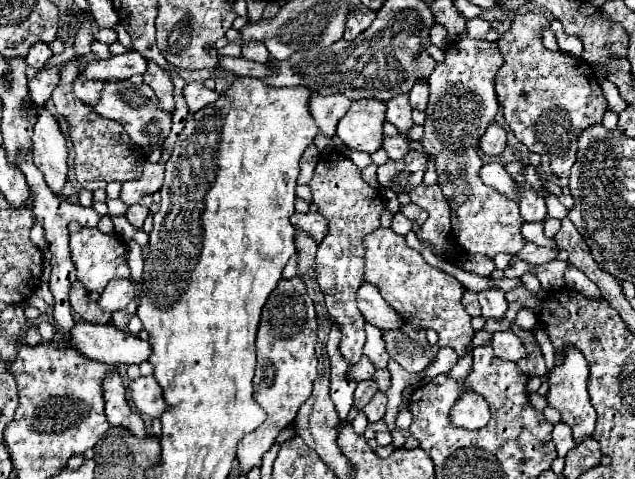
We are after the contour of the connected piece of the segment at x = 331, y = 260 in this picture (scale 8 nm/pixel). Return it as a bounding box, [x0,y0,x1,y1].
[309,153,383,365]

